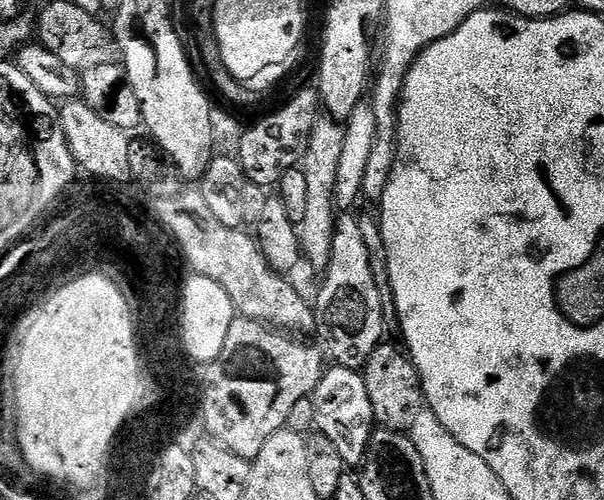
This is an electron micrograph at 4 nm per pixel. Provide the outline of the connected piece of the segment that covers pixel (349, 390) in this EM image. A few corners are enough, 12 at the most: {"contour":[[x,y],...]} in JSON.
{"contour":[[336,365],[311,396],[313,426],[346,465],[375,430],[361,371]]}

